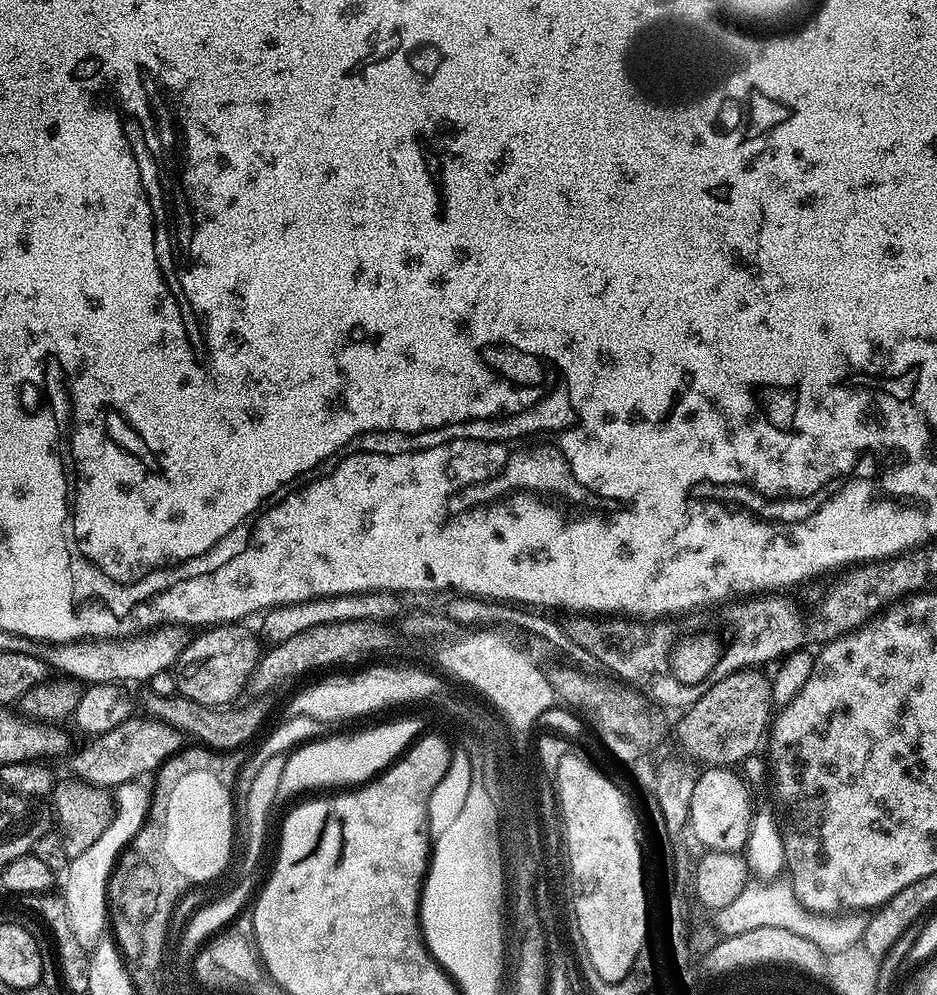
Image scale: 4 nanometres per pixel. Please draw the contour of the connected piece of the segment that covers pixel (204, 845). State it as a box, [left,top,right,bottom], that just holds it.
[107,746,240,964]

